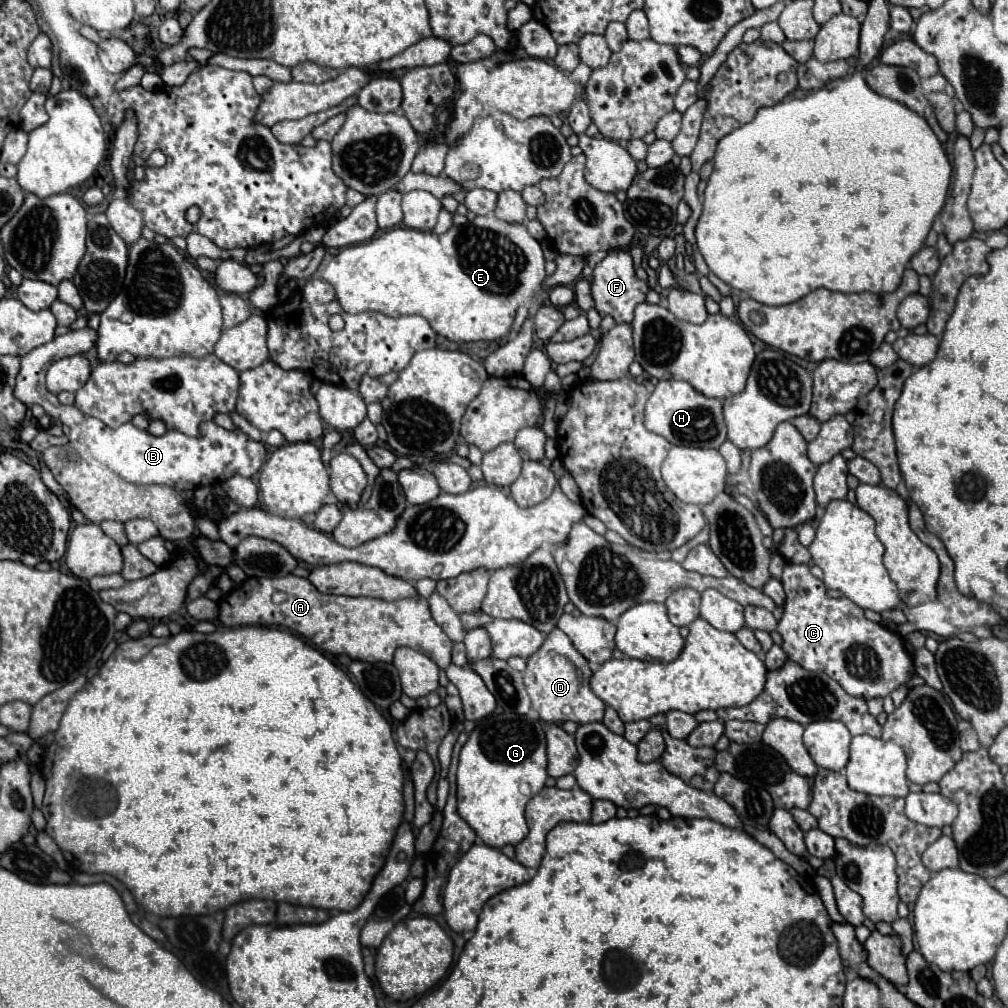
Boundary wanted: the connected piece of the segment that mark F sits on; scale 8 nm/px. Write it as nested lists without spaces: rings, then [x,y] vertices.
[[[619,248],[619,250],[611,250],[607,254],[607,258],[601,260],[595,266],[591,292],[593,292],[593,300],[595,300],[595,310],[601,316],[611,314],[617,324],[623,324],[623,322],[631,322],[633,320],[633,310],[635,310],[635,306],[639,302],[645,302],[645,294],[649,292],[649,286],[647,286],[647,282],[641,282],[635,276],[631,254],[627,250]]]

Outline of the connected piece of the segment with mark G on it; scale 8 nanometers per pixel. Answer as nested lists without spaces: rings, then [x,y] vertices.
[[[503,712],[499,716],[487,716],[469,734],[469,740],[461,748],[459,768],[457,768],[457,812],[477,836],[493,848],[503,848],[505,844],[519,844],[527,836],[525,804],[545,786],[547,780],[547,756],[545,756],[545,734],[539,720],[529,720],[527,716],[517,716]]]

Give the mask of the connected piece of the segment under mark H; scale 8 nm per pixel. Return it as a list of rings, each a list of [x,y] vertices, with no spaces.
[[[673,378],[655,384],[645,406],[645,428],[653,434],[667,438],[671,444],[677,446],[719,448],[727,440],[721,400],[707,398],[697,390],[693,390],[691,384]]]

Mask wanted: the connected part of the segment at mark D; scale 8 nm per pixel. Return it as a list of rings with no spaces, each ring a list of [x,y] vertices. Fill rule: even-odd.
[[[553,628],[543,646],[527,658],[527,668],[523,672],[523,684],[531,698],[531,708],[539,712],[541,720],[563,724],[573,720],[577,724],[601,722],[605,714],[605,702],[593,694],[589,688],[591,668],[589,662],[575,650],[569,636],[559,628]]]

